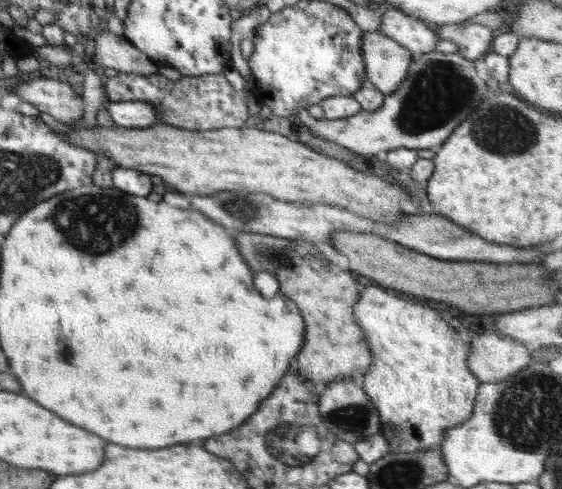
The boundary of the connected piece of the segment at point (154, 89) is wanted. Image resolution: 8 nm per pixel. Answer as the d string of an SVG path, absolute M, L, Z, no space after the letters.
M120 72L116 77L108 79L104 89L107 102L152 103L158 108L158 116L164 120L164 123L186 130L209 131L242 128L245 127L249 117L244 96L232 89L223 74L184 76L180 81L174 82L159 73L144 76Z

